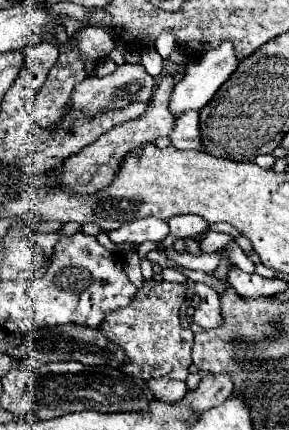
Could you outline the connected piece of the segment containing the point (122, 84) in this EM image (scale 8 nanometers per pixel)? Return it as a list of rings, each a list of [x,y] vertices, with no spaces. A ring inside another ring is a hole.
[[[122,64],[112,74],[104,76],[104,78],[92,76],[92,78],[86,78],[80,84],[76,84],[76,88],[72,92],[70,106],[84,110],[88,116],[94,116],[102,108],[122,108],[132,102],[148,102],[152,98],[154,86],[156,86],[154,78],[144,70],[142,64]]]

